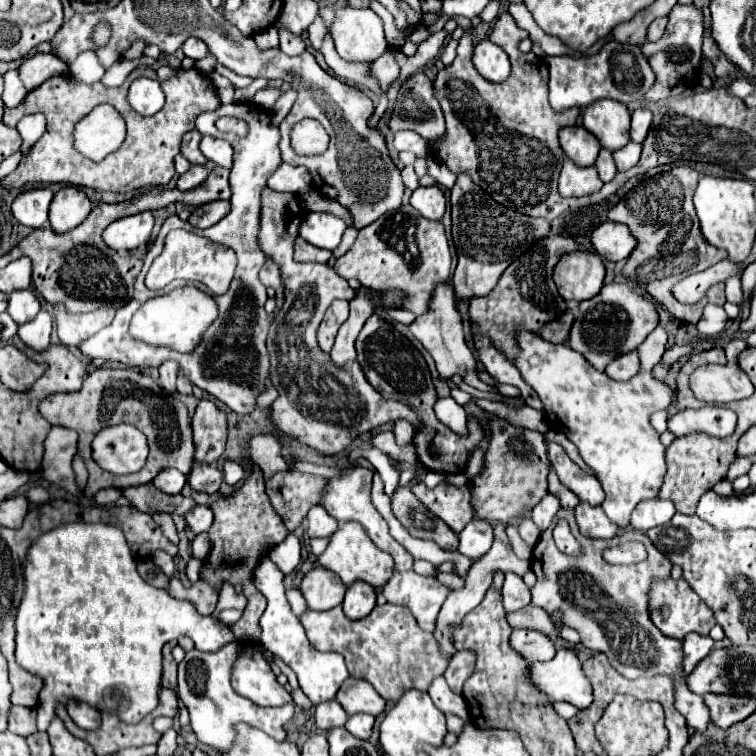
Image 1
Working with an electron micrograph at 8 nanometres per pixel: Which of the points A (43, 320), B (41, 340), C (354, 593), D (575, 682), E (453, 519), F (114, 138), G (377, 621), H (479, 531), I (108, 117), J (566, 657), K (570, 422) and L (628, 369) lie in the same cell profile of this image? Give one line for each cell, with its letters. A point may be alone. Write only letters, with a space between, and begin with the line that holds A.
A B
C
D J
E
F I
G
H
K
L

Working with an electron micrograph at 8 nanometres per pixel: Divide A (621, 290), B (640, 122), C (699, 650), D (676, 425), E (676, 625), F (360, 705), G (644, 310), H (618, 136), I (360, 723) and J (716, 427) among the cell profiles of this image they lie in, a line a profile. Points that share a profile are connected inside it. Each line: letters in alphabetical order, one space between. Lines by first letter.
A G
B
C
D J
E
F
H
I

